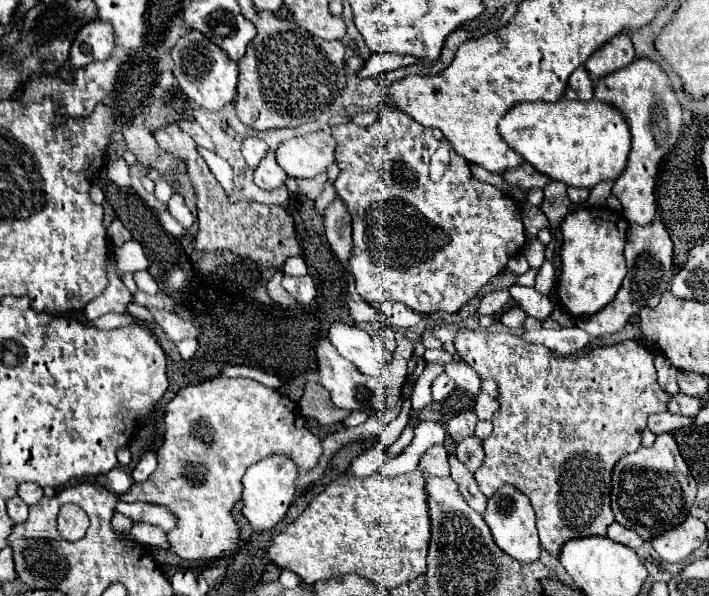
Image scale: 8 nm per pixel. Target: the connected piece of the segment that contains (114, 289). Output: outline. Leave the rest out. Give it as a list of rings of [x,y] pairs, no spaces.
[[[110,258],[110,284],[108,284],[108,292],[104,292],[96,300],[88,302],[88,306],[84,308],[84,314],[86,314],[86,318],[90,322],[100,318],[100,316],[104,316],[104,314],[108,314],[108,312],[124,314],[124,308],[126,308],[126,304],[130,300],[132,300],[132,296],[130,296],[128,288],[114,274],[114,258]]]

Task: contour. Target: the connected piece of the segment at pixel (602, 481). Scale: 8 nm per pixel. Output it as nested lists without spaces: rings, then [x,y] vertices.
[[[458,328],[456,336],[454,336],[454,346],[458,350],[458,354],[468,360],[468,364],[482,376],[488,380],[494,380],[498,384],[498,404],[500,410],[492,416],[492,424],[494,430],[492,434],[482,442],[486,458],[482,462],[482,466],[474,472],[474,478],[482,490],[484,496],[492,496],[502,484],[514,484],[520,492],[524,492],[530,502],[532,508],[536,512],[536,528],[540,534],[540,544],[552,554],[558,556],[560,554],[560,546],[570,540],[570,538],[580,538],[580,536],[604,536],[606,528],[614,522],[614,514],[610,510],[610,488],[612,488],[612,468],[618,464],[618,460],[630,452],[636,452],[642,446],[642,430],[646,430],[648,424],[648,416],[658,414],[658,412],[666,412],[668,410],[668,402],[672,398],[672,394],[668,394],[656,380],[656,370],[654,370],[654,354],[640,342],[636,340],[624,340],[620,344],[614,346],[606,346],[606,348],[594,348],[582,356],[568,356],[568,358],[558,358],[556,354],[552,354],[548,348],[540,346],[540,344],[530,344],[526,340],[522,340],[520,336],[504,330],[504,332],[488,332],[488,330],[472,330],[472,328]]]

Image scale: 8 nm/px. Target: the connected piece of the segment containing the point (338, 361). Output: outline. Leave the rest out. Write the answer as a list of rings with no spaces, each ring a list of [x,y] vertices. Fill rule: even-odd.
[[[322,338],[316,346],[316,358],[318,358],[318,384],[322,384],[330,394],[332,394],[332,402],[338,408],[346,408],[346,410],[362,410],[368,414],[378,414],[384,410],[384,402],[386,402],[386,392],[384,386],[368,376],[362,374],[360,370],[356,370],[356,366],[352,366],[346,358],[342,358],[336,348],[330,344],[328,338]]]

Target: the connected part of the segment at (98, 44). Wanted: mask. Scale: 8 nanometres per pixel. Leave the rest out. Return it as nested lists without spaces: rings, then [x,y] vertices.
[[[92,20],[86,22],[70,48],[70,64],[72,68],[84,68],[96,60],[108,60],[116,46],[114,28],[110,22]]]

